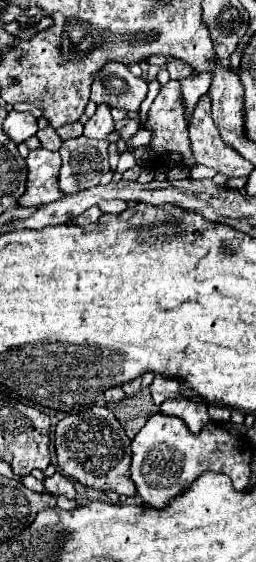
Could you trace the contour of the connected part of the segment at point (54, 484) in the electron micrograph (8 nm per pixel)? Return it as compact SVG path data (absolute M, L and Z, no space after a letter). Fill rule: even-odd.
M55 472L51 478L45 478L45 488L47 488L47 492L53 494L53 496L63 494L63 496L67 496L69 500L73 500L75 494L77 494L73 482L71 482L67 476L59 474L59 472Z

